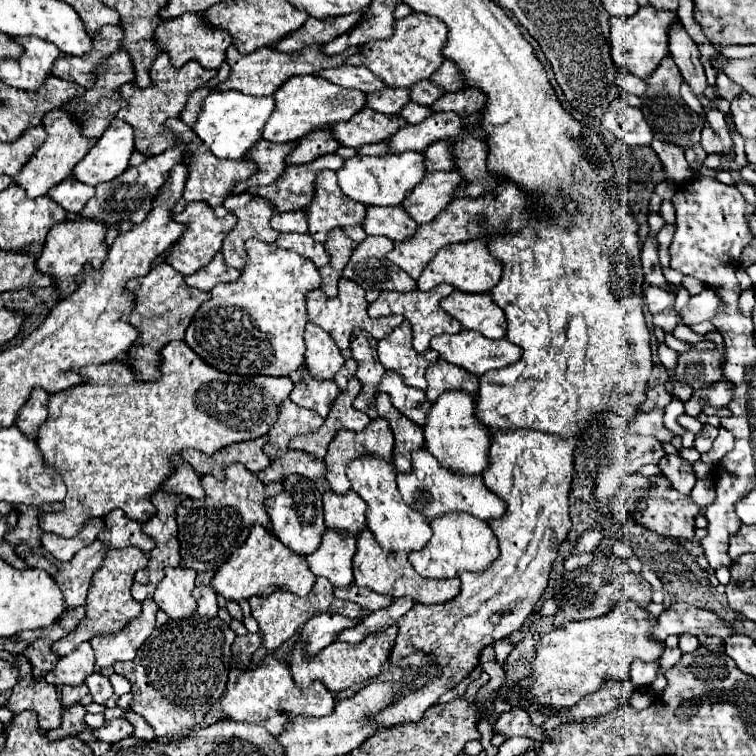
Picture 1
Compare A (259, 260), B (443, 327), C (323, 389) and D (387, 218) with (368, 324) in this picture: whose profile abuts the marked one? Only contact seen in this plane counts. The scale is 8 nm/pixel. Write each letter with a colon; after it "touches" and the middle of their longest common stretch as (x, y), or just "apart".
A: touches (305, 303)
B: touches (383, 316)
C: apart
D: apart

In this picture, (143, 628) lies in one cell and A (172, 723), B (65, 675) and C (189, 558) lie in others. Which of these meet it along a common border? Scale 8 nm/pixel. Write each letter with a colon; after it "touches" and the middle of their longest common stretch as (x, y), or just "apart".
A: touches (136, 650)
B: touches (93, 651)
C: apart

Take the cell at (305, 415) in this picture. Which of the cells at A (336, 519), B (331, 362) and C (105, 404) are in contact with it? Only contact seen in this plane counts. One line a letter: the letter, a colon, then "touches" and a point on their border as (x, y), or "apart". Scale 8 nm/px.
A: apart
B: apart
C: touches (276, 416)

